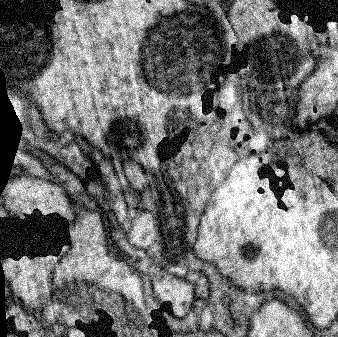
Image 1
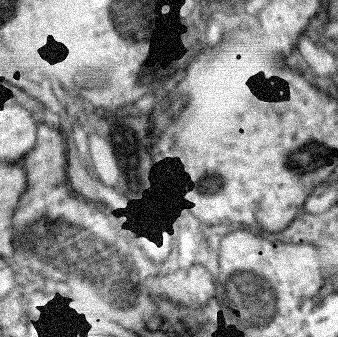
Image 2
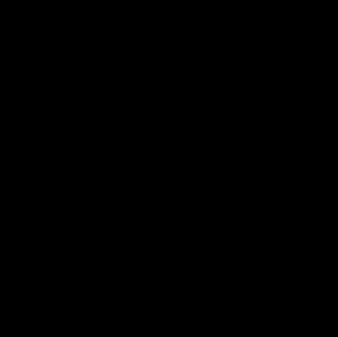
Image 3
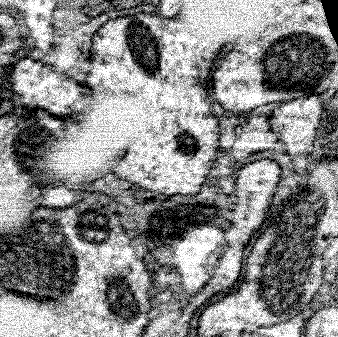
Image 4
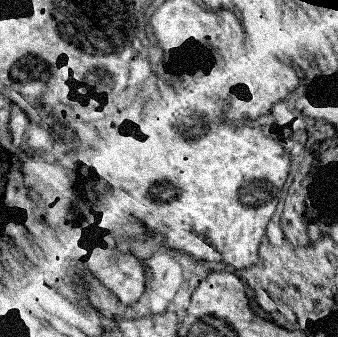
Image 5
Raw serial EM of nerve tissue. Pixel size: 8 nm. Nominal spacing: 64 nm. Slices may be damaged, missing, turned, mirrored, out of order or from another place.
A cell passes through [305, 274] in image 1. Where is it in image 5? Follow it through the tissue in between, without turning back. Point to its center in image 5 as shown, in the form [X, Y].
[189, 173]

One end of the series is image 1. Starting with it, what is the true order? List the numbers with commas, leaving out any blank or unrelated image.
1, 2, 4, 5

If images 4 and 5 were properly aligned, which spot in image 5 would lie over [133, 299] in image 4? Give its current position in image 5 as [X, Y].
[29, 79]

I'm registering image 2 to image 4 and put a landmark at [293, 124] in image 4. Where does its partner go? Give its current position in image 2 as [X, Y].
[191, 288]

